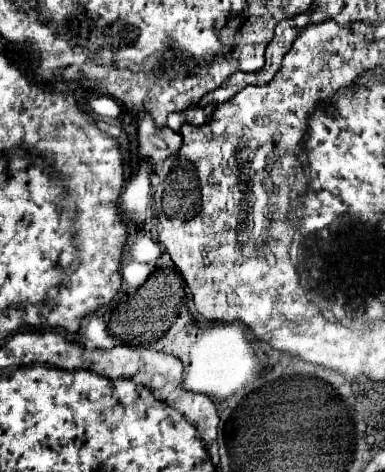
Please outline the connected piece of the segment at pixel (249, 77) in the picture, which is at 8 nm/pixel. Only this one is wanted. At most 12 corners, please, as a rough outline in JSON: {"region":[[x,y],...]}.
{"region":[[296,20],[280,24],[266,48],[266,64],[260,72],[238,74],[230,88],[238,92],[246,84],[270,82],[282,56],[300,32]]}

